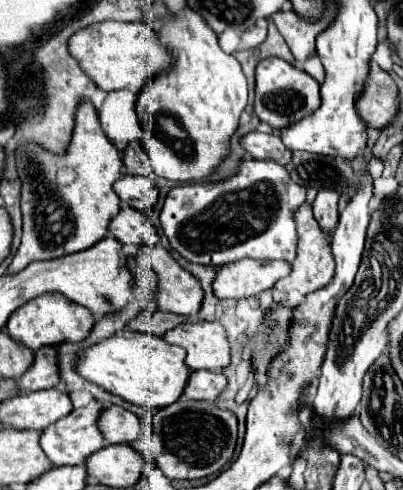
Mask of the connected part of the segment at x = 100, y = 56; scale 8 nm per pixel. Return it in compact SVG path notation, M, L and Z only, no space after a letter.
M108 20L76 32L70 38L70 52L78 58L82 70L96 82L98 88L130 90L140 94L152 78L172 68L174 58L158 42L156 30L148 22L116 22Z

